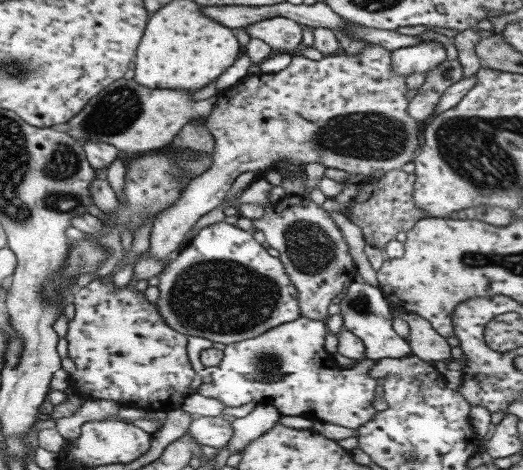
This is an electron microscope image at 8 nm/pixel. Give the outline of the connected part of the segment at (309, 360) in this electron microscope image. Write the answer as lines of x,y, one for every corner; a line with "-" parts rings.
300,317
291,323
274,327
265,333
226,345
221,364
210,367
212,383
202,382
200,395
216,397
228,407
238,407
251,401
255,405
272,405
282,416
300,416
314,421
318,419
334,426
358,430
377,414
372,401
379,397
380,379
370,373
358,373
355,368
338,365
334,355
325,349
326,335
330,333
323,321

